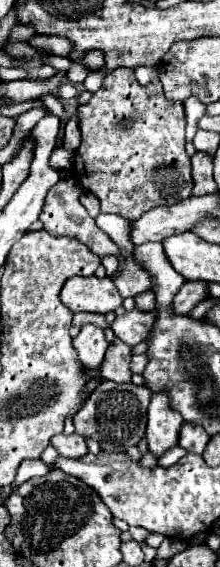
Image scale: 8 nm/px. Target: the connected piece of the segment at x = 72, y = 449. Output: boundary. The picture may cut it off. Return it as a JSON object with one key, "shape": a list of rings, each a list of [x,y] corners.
{"shape":[[[56,434],[52,440],[52,446],[58,450],[60,456],[66,456],[66,458],[80,458],[88,452],[88,446],[86,446],[86,440],[80,436],[80,434]]]}

